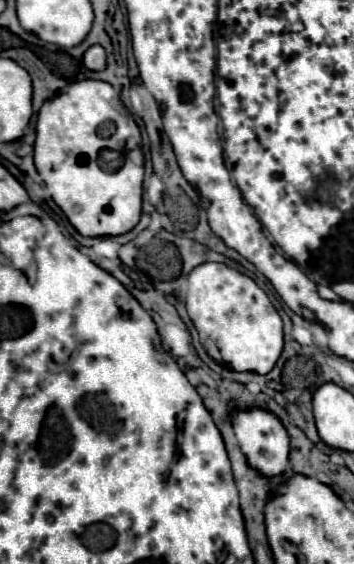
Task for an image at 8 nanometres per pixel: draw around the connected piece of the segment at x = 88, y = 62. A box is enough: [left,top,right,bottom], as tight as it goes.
[84,45,106,71]

